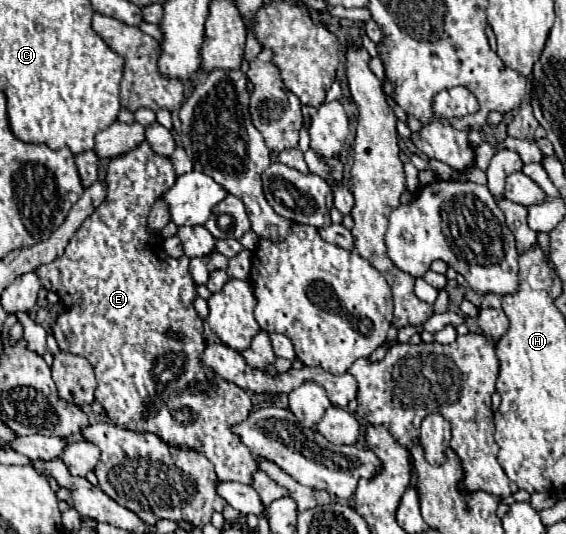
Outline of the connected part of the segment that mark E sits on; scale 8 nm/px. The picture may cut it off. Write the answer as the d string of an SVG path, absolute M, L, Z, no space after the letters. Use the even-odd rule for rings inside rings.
M146 141L138 143L132 151L128 153L122 153L118 157L112 157L110 163L108 163L108 169L106 169L106 199L104 203L80 225L80 229L74 233L74 237L70 239L66 251L62 257L54 259L52 263L46 263L46 265L40 265L36 269L36 273L40 275L44 287L48 291L56 291L58 297L60 297L60 303L64 305L64 311L58 315L56 319L56 325L54 325L54 337L60 345L62 351L68 351L68 353L74 353L74 355L80 355L84 359L90 361L90 365L94 367L94 373L96 373L96 381L98 381L98 387L96 387L96 401L102 403L108 419L118 425L118 427L124 427L124 429L130 429L130 431L136 431L136 433L156 433L162 441L170 443L170 445L178 445L178 447L190 447L190 449L196 449L203 453L208 461L214 465L216 475L220 481L238 481L238 483L244 483L244 485L252 485L252 475L258 471L258 459L252 455L252 451L240 441L240 437L232 431L234 425L242 423L248 415L250 415L250 409L252 409L252 401L248 397L248 393L244 389L240 389L238 385L222 379L218 373L214 373L210 367L206 367L200 359L200 355L204 353L204 347L206 347L206 341L202 337L202 319L198 317L198 313L194 311L194 299L198 297L196 293L196 285L192 281L192 275L188 271L188 263L190 259L186 255L182 255L180 259L174 259L170 257L164 249L162 249L162 235L154 233L148 229L148 213L150 213L150 207L152 203L166 191L174 185L176 181L176 173L174 173L174 167L170 163L168 157L160 157L156 155L150 145ZM170 333L178 333L180 339L174 339L170 337Z

